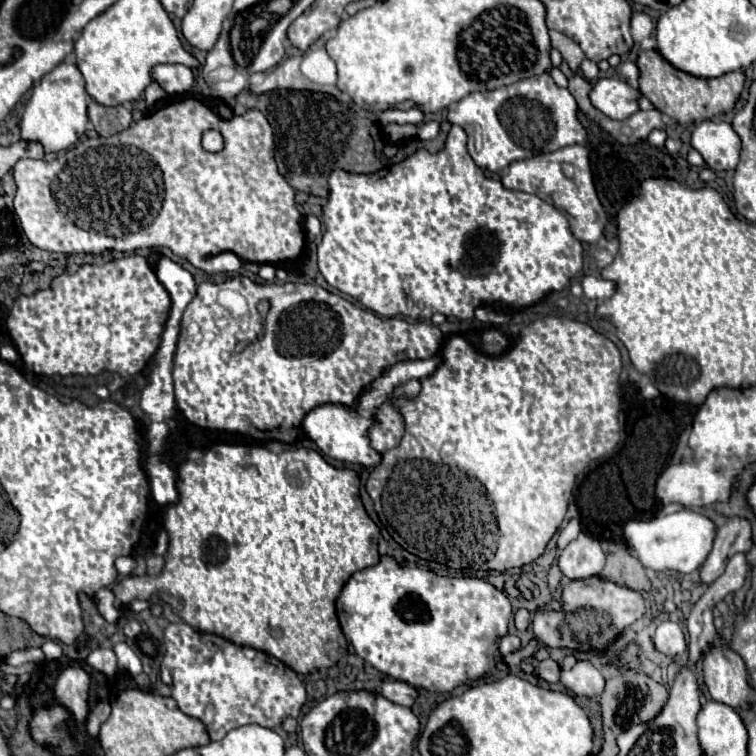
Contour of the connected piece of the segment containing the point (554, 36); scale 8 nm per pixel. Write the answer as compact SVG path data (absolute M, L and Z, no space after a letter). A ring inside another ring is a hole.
M550 31L550 39L552 39L552 47L558 49L560 55L564 57L564 61L570 65L570 69L576 71L578 65L582 63L582 59L586 57L586 55L582 53L582 49L578 47L578 43L576 43L574 39L558 33L558 31Z

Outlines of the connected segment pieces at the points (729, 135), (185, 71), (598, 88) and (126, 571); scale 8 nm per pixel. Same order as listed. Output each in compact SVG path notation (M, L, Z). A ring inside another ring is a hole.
M710 119L696 125L692 147L702 155L712 171L736 169L740 157L740 137L726 121Z
M156 65L152 69L152 79L160 83L160 87L168 93L168 95L176 95L176 93L184 93L192 87L194 83L194 75L192 69L186 65Z
M616 77L598 79L590 91L590 101L610 119L626 119L638 111L638 91Z
M132 555L118 557L118 559L116 559L116 571L118 571L118 575L126 577L126 575L130 575L134 569L136 569L136 559L134 559Z

